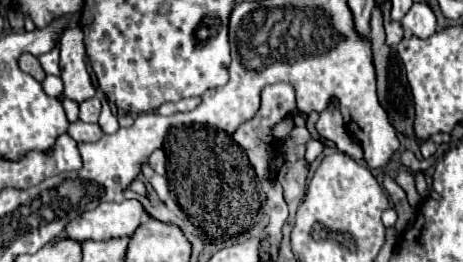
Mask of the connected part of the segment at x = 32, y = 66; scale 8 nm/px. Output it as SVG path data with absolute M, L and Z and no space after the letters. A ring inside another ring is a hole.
M29 53L21 55L19 67L21 67L25 73L29 73L35 81L39 81L39 83L45 79L45 71L43 71L43 67L39 65L39 61L37 61L35 55L29 55Z

